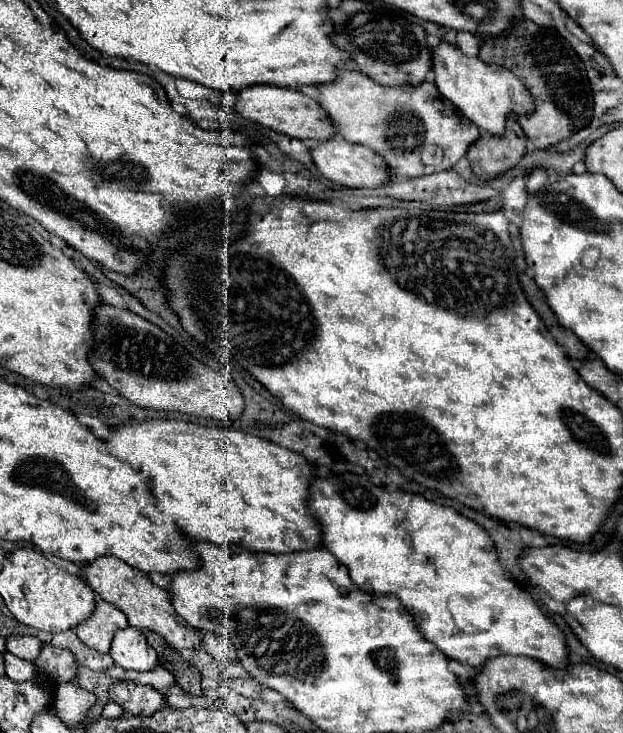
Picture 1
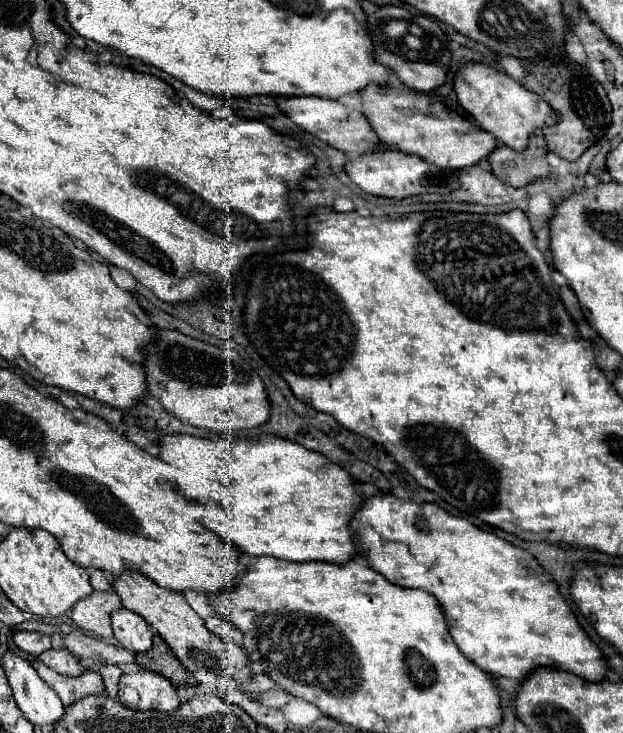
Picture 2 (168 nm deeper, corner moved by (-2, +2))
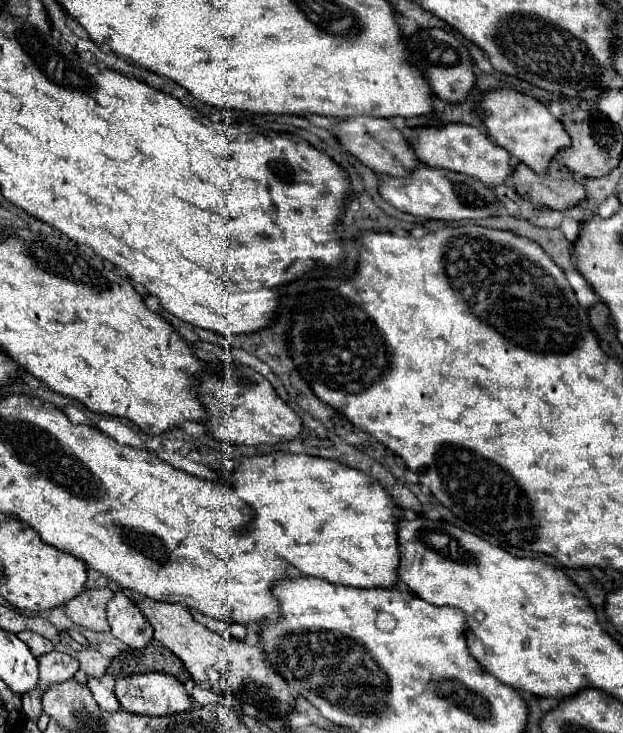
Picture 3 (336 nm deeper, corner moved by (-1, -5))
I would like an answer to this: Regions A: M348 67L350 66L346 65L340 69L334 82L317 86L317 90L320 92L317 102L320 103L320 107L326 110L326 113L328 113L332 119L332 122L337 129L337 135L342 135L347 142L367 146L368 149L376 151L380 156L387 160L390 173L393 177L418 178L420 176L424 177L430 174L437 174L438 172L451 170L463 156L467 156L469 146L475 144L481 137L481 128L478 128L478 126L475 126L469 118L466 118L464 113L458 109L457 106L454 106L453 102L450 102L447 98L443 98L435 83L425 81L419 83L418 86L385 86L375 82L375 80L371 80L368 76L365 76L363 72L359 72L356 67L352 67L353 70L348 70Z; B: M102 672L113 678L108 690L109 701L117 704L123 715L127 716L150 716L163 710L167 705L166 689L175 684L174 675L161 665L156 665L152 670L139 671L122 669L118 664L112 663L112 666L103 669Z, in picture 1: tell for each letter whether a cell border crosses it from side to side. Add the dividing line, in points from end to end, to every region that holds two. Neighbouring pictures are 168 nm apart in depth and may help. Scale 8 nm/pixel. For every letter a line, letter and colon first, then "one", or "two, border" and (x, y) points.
A: one
B: two, border (113, 681), (117, 679), (135, 681), (151, 685), (165, 694)

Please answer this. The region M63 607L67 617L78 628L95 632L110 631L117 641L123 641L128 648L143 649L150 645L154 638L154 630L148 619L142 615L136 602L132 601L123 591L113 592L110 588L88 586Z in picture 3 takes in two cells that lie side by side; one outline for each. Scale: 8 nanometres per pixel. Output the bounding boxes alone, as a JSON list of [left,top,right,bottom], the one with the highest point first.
[[63,586,113,632],[106,591,154,649]]

